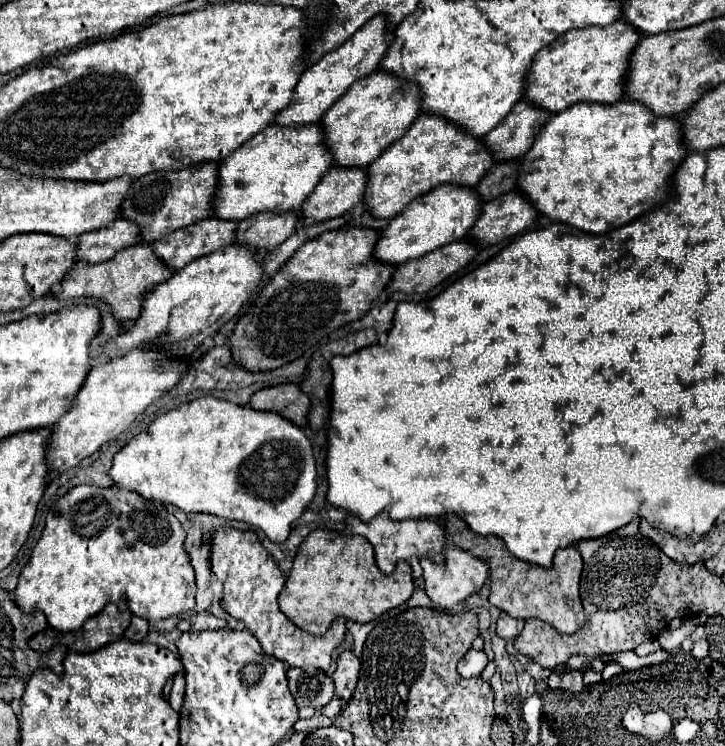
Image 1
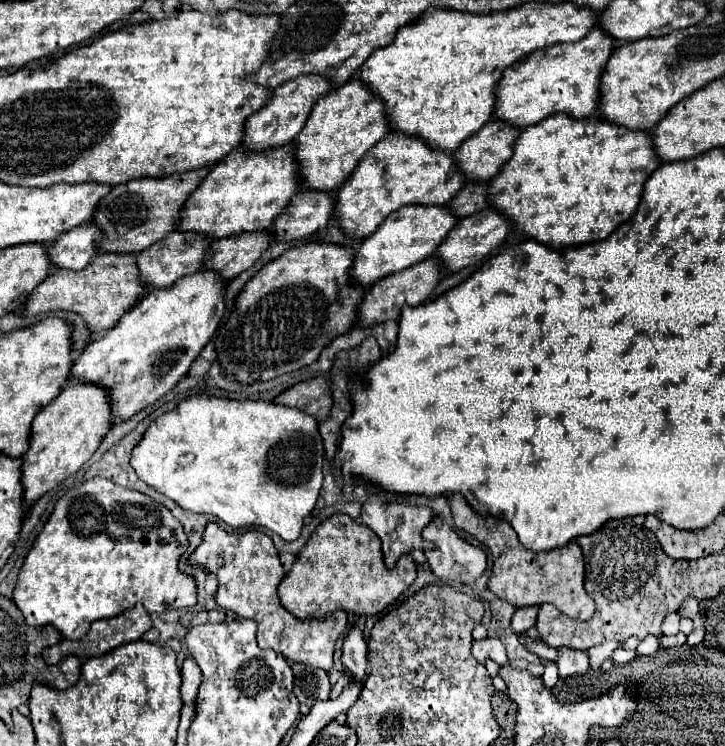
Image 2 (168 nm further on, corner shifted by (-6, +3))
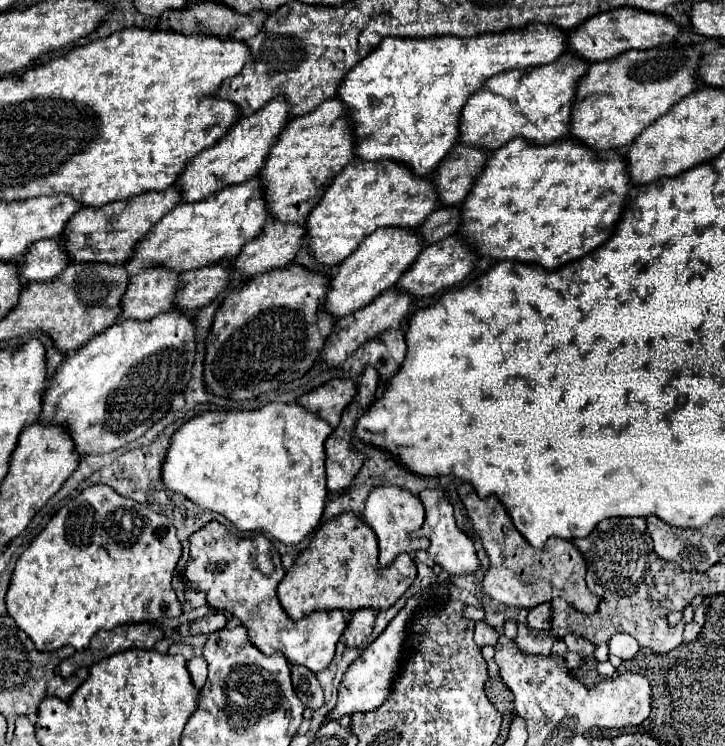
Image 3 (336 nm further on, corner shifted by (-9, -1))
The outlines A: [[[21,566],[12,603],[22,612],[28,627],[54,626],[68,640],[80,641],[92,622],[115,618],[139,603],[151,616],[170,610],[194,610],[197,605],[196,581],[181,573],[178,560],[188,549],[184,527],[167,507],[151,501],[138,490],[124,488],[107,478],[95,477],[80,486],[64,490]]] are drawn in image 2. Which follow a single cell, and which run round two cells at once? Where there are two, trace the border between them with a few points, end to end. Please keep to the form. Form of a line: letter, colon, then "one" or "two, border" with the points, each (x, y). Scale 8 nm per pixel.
A: one

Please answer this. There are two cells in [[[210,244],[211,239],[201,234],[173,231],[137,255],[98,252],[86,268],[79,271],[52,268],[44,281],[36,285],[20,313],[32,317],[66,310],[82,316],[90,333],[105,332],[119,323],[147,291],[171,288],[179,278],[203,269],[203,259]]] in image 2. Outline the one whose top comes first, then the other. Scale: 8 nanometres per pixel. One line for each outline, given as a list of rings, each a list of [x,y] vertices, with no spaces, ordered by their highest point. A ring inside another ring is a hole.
[[[173,231],[166,238],[135,255],[139,279],[147,291],[171,288],[179,278],[191,276],[203,269],[203,259],[210,244],[211,239],[202,237],[201,234]]]
[[[98,252],[86,268],[79,271],[52,268],[44,281],[36,285],[20,313],[32,317],[59,310],[74,312],[82,316],[90,333],[94,334],[110,330],[119,323],[146,293],[147,288],[139,279],[135,255]]]

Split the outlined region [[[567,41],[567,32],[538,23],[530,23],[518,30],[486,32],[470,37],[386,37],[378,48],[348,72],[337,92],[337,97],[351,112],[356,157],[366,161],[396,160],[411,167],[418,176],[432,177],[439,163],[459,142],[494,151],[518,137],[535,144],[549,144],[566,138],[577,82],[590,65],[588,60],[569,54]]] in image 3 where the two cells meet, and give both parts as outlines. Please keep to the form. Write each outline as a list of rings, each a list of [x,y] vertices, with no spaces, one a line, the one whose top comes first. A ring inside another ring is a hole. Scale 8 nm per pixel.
[[[530,23],[518,30],[486,32],[482,35],[458,37],[430,36],[427,39],[386,37],[366,59],[360,60],[339,87],[337,97],[351,112],[356,136],[356,157],[366,161],[396,160],[414,170],[418,176],[435,173],[451,148],[459,143],[460,117],[470,96],[479,91],[491,76],[511,70],[523,71],[550,64],[564,56],[568,33],[547,24]]]
[[[566,49],[564,56],[558,56],[550,64],[491,76],[463,107],[459,142],[494,151],[518,137],[535,144],[549,144],[566,138],[571,124],[577,82],[589,69],[589,65],[588,60],[577,58]]]

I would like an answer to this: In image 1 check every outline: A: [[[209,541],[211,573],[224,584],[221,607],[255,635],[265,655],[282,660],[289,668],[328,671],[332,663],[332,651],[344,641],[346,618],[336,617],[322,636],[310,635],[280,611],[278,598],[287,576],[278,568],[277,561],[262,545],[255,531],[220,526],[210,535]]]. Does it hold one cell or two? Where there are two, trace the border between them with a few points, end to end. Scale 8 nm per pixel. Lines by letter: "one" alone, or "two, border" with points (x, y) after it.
A: one

